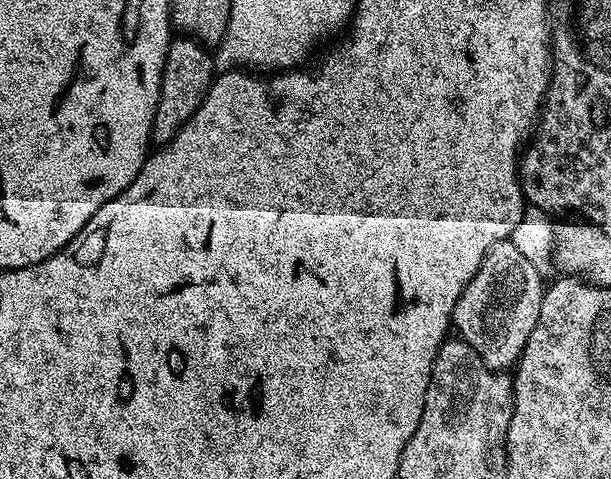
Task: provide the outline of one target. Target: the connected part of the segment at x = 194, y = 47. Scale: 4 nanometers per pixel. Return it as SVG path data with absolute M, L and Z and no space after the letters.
M187 36L173 37L164 61L164 75L160 81L160 99L152 121L153 143L170 142L172 137L188 123L190 116L194 116L194 112L202 104L209 86L214 81L212 70L214 71L213 55L201 43Z

